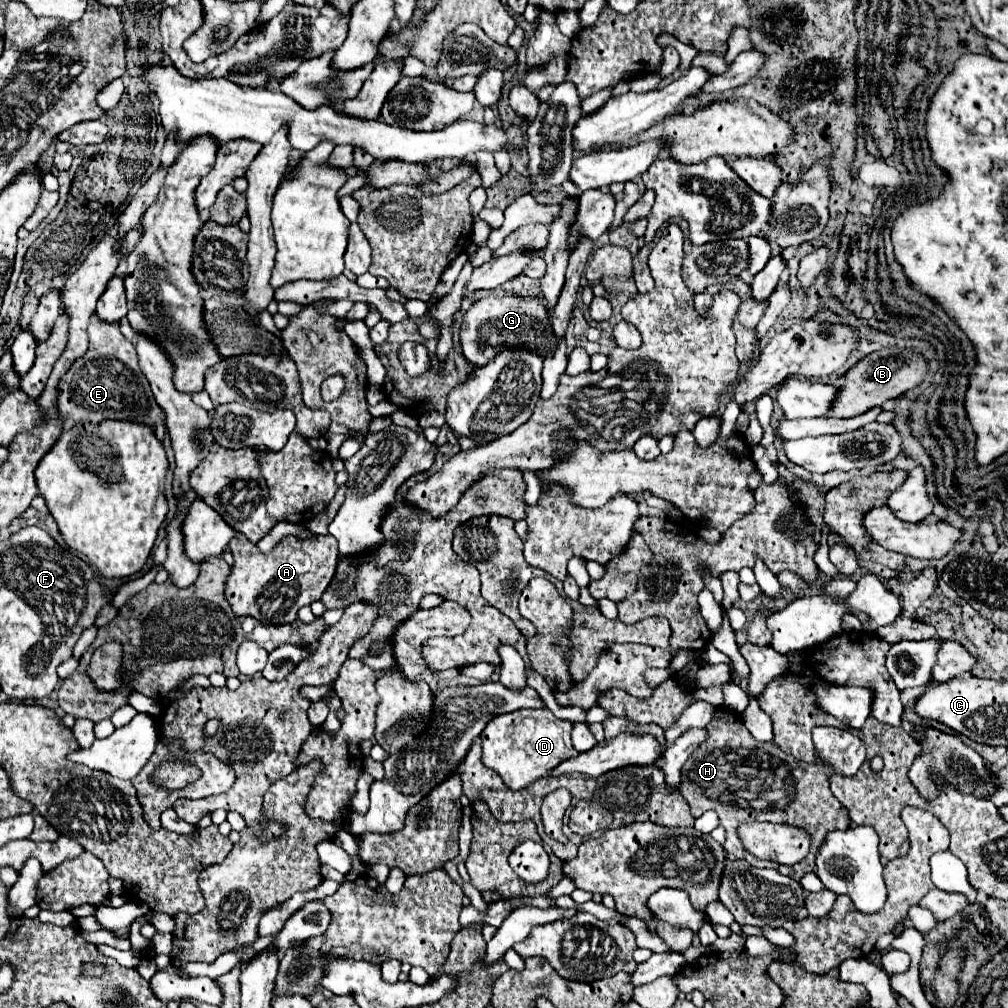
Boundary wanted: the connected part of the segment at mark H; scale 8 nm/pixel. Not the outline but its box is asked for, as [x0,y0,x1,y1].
[679,708,865,880]

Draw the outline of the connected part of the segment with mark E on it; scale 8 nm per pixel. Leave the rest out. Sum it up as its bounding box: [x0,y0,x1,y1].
[59,316,165,426]

